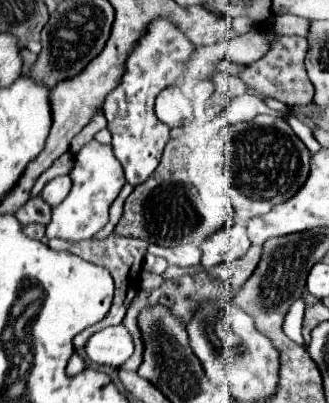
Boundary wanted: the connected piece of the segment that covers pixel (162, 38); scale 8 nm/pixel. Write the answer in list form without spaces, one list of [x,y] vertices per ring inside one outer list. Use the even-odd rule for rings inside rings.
[[[154,20],[140,40],[142,42],[138,42],[126,62],[126,74],[122,76],[120,86],[110,92],[104,104],[114,156],[124,166],[126,182],[132,186],[146,182],[148,176],[156,170],[162,150],[170,138],[170,128],[154,114],[154,98],[160,90],[174,84],[174,80],[186,70],[186,64],[194,52],[190,40],[186,40],[186,36],[182,36],[182,32],[168,20]]]

